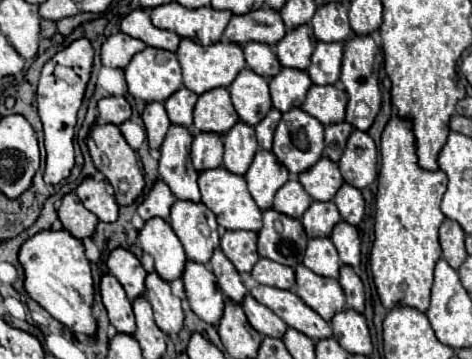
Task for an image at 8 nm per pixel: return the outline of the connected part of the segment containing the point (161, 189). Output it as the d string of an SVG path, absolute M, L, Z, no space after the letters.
M157 180L155 186L149 190L149 194L145 196L143 204L139 204L137 212L139 216L147 222L151 218L169 218L171 212L171 204L175 202L175 196L171 194L171 190L167 188L167 184L163 180Z

